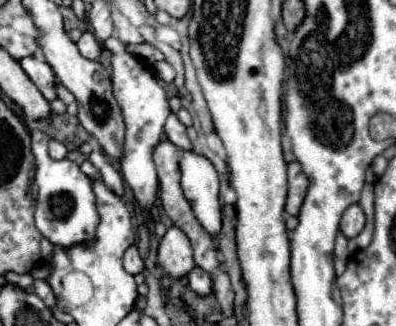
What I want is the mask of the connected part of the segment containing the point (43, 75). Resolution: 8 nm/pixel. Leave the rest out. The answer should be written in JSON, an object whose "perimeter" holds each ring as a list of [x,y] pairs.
{"perimeter":[[[29,56],[29,58],[21,60],[21,68],[25,70],[25,74],[33,80],[33,84],[41,90],[41,94],[49,102],[57,98],[57,94],[55,94],[55,84],[57,84],[55,82],[55,72],[53,72],[53,68],[47,62]]]}

